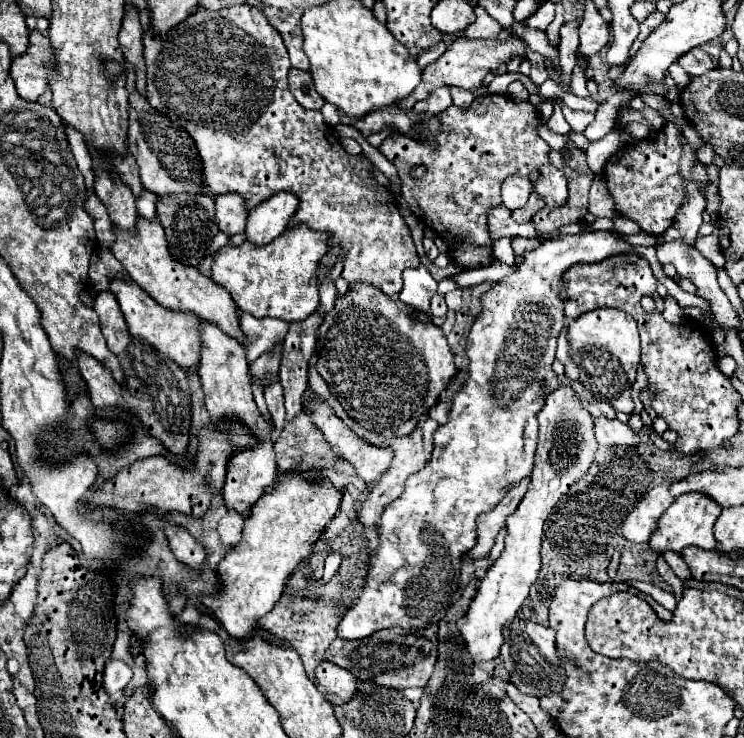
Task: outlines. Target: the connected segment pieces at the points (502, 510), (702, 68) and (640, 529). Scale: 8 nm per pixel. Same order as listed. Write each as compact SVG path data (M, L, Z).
M530 477L522 479L522 483L514 485L510 491L506 491L502 501L492 511L478 515L476 547L468 553L472 559L480 559L480 557L486 557L490 553L498 531L506 525L506 517L516 511L518 503L522 501L522 497L524 497L524 493L528 489L528 483L530 483Z
M700 47L690 49L686 55L678 57L678 65L688 73L688 75L702 75L710 69L718 67L718 61L712 59L706 51L702 51Z
M658 485L646 493L646 497L630 511L622 523L622 535L632 543L648 543L660 515L672 505L674 497L666 485Z

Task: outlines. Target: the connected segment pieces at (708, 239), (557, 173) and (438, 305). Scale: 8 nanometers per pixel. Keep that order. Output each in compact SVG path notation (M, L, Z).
M714 220L714 231L707 236L696 238L695 247L709 260L716 268L724 268L723 262L726 262L720 252L719 247L719 223Z
M554 165L538 167L538 173L540 173L538 179L532 183L534 193L538 193L550 209L566 203L566 197L568 197L566 183L568 183L568 179L564 177L564 173L560 169L556 169Z
M434 295L428 313L430 313L432 317L442 317L442 315L446 315L446 311L448 311L448 307L446 307L446 303L444 303L444 297L442 297L442 295Z

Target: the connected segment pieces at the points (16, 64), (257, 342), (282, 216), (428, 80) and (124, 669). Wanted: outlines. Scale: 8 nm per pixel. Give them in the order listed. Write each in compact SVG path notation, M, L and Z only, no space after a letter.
M30 31L28 51L12 59L10 75L18 95L26 101L36 101L48 89L48 73L52 69L54 51L50 39L40 31Z
M238 311L240 315L240 329L244 331L244 351L246 351L246 359L248 363L256 361L262 353L270 351L276 347L276 343L280 343L286 333L288 333L288 323L282 319L270 319L270 317L262 317L256 319L252 315L246 315L244 311Z
M280 191L248 211L246 239L256 245L266 245L286 229L292 215L298 211L298 197Z
M516 35L508 37L506 43L500 43L498 39L472 41L472 39L458 37L448 45L448 51L438 61L424 67L422 83L406 99L402 99L402 103L396 103L396 107L402 109L402 111L408 111L408 109L414 107L414 103L426 99L428 93L432 93L434 89L438 89L442 85L448 85L448 87L456 85L456 87L462 87L462 89L470 91L474 97L480 97L482 95L482 79L486 77L486 73L496 69L498 63L508 63L512 59L512 55L524 55L524 51L526 51L526 47L522 45L520 37L516 37Z
M110 659L106 663L106 669L104 669L104 689L110 695L116 695L118 691L122 691L128 685L130 679L132 679L130 665L126 665L120 659Z

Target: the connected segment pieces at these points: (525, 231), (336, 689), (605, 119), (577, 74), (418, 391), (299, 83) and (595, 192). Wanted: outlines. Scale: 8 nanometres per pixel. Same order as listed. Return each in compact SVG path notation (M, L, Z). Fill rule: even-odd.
M498 205L498 207L494 207L490 211L488 227L492 231L496 231L496 239L500 239L500 237L514 237L514 235L518 235L518 237L532 237L532 239L540 237L532 223L524 223L524 225L516 223L510 217L510 211L506 207L502 207L502 205Z
M322 661L316 669L314 669L314 675L316 675L316 681L318 685L342 699L344 703L350 701L354 697L354 691L356 691L356 677L350 673L350 671L344 671L342 667L334 665L334 663L328 663L328 661Z
M618 91L606 99L600 101L598 111L594 121L588 125L588 129L584 131L584 137L588 141L598 141L602 139L614 125L616 125L616 113L620 109L620 105L626 103L626 99L632 99L636 93L634 91Z
M578 65L572 73L572 93L576 97L588 97L588 89L586 89L586 77L584 77L584 67Z
M354 283L354 287L348 287L346 295L336 297L334 311L330 311L318 327L316 353L318 373L326 379L330 391L346 409L346 415L350 415L358 427L366 427L368 437L384 435L388 439L396 439L408 435L438 401L440 391L446 389L456 373L454 355L446 337L442 329L432 323L430 315L414 315L406 303L382 295L382 291L378 291L378 287L370 287L370 283Z
M290 69L290 91L296 97L296 101L304 107L304 109L322 109L322 105L326 103L318 91L314 91L314 81L312 75L308 71L300 71L300 69Z
M596 177L592 181L590 197L588 197L588 211L594 217L608 217L608 219L614 219L618 215L614 209L614 201L606 189L606 181L602 177Z

